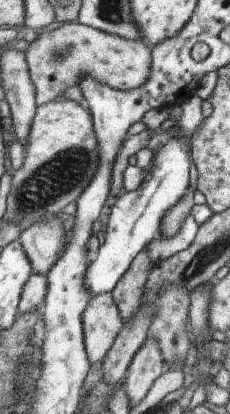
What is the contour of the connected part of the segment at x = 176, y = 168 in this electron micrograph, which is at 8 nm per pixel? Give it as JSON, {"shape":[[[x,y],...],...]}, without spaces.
{"shape":[[[194,94],[180,105],[181,117],[179,117],[177,133],[170,137],[165,145],[159,147],[139,187],[131,193],[121,192],[115,197],[103,232],[103,243],[92,254],[89,265],[83,273],[83,287],[89,291],[91,297],[97,293],[113,291],[116,281],[127,271],[133,257],[139,253],[145,243],[157,236],[158,221],[163,217],[163,213],[185,195],[185,189],[189,185],[189,167],[192,166],[191,137],[197,133],[204,119],[200,113],[201,101]]]}

